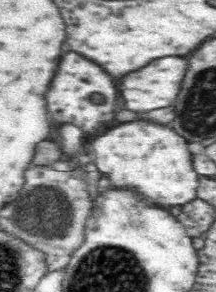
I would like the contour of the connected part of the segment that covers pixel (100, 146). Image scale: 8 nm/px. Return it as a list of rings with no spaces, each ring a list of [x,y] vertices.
[[[139,118],[132,121],[118,123],[112,129],[106,130],[96,139],[92,140],[93,155],[96,156],[96,166],[102,174],[106,174],[114,186],[136,186],[142,190],[150,200],[157,202],[160,207],[169,208],[169,206],[181,206],[187,204],[197,197],[196,188],[199,184],[199,174],[193,167],[192,152],[188,149],[189,142],[180,137],[168,124],[160,124],[153,120]]]

